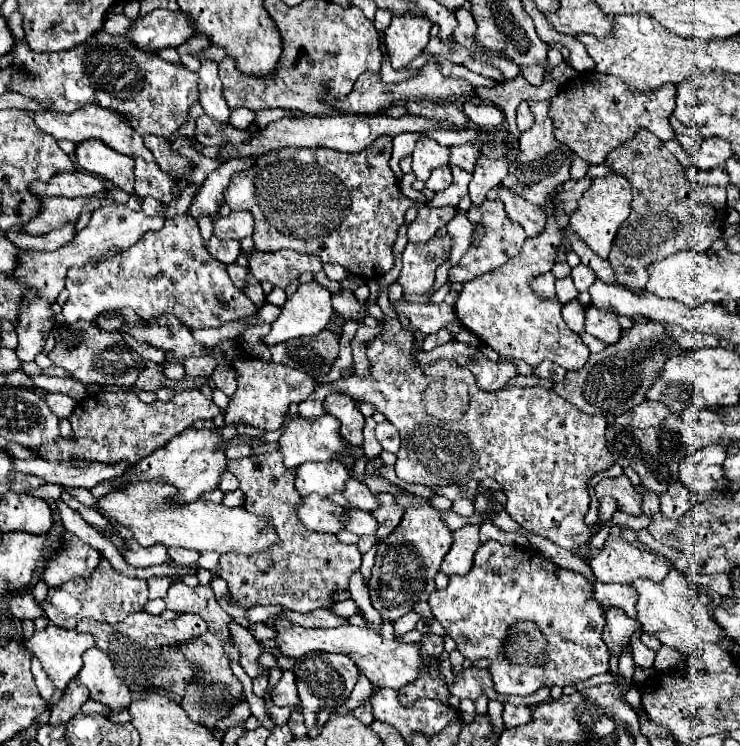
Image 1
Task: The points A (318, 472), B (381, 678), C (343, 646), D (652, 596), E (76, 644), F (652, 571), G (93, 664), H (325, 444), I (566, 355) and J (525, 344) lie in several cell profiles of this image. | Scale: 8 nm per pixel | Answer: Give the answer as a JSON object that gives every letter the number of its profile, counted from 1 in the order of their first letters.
{"A":1,"B":2,"C":2,"D":3,"E":4,"F":5,"G":6,"H":7,"I":8,"J":8}

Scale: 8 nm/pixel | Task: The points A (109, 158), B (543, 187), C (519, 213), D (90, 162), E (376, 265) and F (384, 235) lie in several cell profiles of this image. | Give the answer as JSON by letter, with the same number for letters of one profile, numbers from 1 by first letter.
{"A":1,"B":2,"C":3,"D":1,"E":4,"F":4}

